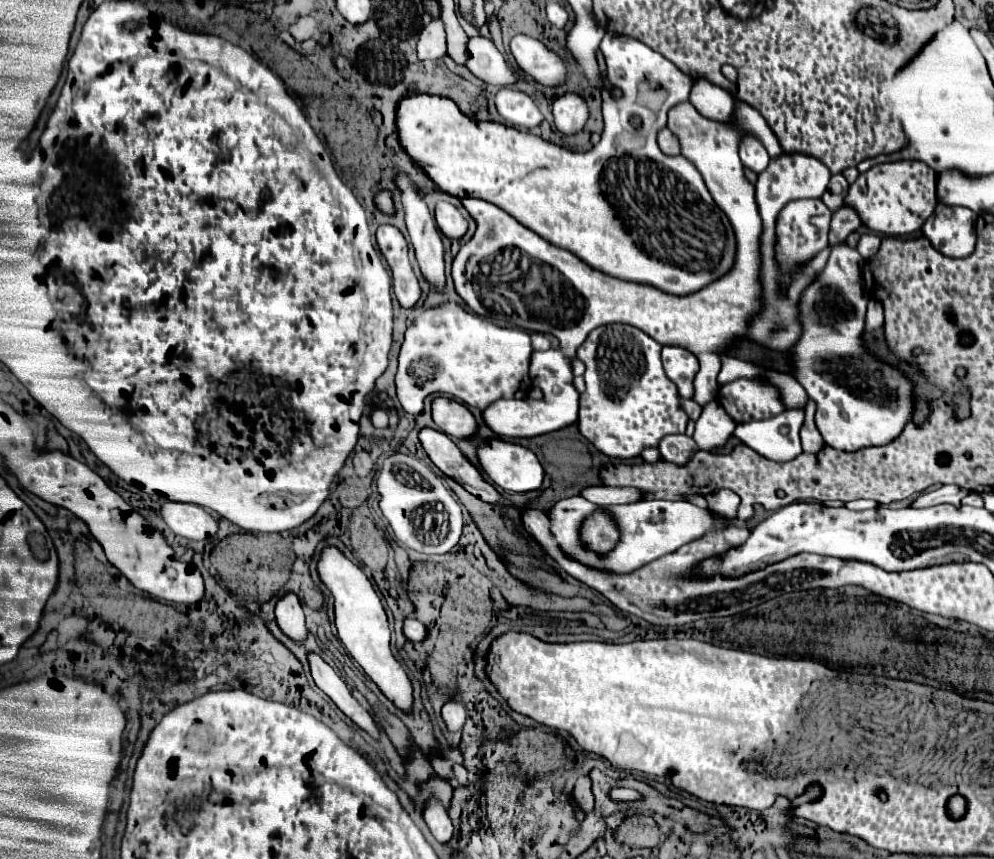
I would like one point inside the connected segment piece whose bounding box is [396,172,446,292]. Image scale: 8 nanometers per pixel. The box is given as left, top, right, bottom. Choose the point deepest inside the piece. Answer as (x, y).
(426, 239)

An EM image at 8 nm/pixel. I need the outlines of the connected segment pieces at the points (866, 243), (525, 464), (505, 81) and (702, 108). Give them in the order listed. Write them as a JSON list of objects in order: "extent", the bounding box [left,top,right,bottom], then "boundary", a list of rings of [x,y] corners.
[{"extent":[856,232,880,258],"boundary":[[[872,232],[862,234],[862,236],[860,236],[860,242],[858,242],[858,246],[856,246],[856,250],[858,250],[864,258],[870,258],[872,254],[876,254],[878,248],[880,248],[880,236],[878,236],[878,234],[872,234]]]},{"extent":[476,438,544,492],"boundary":[[[490,438],[490,442],[480,442],[476,446],[476,456],[488,478],[508,492],[530,492],[530,490],[538,490],[542,484],[544,478],[542,464],[538,462],[536,454],[522,444],[514,444],[502,438]]]},{"extent":[464,36,518,86],"boundary":[[[470,36],[468,62],[464,62],[464,66],[480,80],[494,86],[512,86],[518,80],[518,76],[506,66],[504,56],[494,42],[484,36]]]},{"extent":[690,80,734,118],"boundary":[[[708,80],[694,82],[690,102],[706,118],[728,118],[728,114],[734,112],[734,100],[730,92]]]}]

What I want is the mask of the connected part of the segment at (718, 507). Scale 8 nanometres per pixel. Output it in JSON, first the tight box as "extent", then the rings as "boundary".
{"extent":[706,488,740,518],"boundary":[[[718,488],[706,496],[707,507],[727,518],[736,518],[740,498],[728,488]]]}

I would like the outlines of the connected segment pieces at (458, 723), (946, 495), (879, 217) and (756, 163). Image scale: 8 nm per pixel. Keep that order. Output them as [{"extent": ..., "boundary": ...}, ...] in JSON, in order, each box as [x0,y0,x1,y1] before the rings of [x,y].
[{"extent":[442,698,466,732],"boundary":[[[452,698],[442,706],[442,718],[446,722],[446,728],[450,732],[462,730],[464,720],[466,720],[466,710],[464,710],[464,702],[460,698]]]},{"extent":[912,484,966,508],"boundary":[[[944,484],[936,490],[928,490],[928,492],[922,492],[914,502],[912,506],[914,508],[924,508],[924,506],[932,506],[932,504],[942,504],[942,502],[948,502],[948,504],[960,504],[960,500],[964,498],[966,490],[956,486],[956,484]]]},{"extent":[844,160,938,236],"boundary":[[[898,160],[872,166],[868,172],[860,174],[854,184],[848,188],[848,196],[844,198],[846,204],[854,206],[860,214],[862,222],[884,236],[902,236],[912,234],[922,228],[926,218],[934,212],[938,198],[936,198],[936,172],[924,162],[912,160]]]},{"extent":[740,136,770,174],"boundary":[[[748,136],[748,138],[744,138],[742,144],[740,144],[740,160],[742,160],[742,164],[744,164],[746,168],[750,168],[750,170],[754,170],[756,174],[760,174],[760,172],[766,170],[768,162],[770,162],[770,156],[768,156],[766,148],[764,148],[756,138]]]}]

